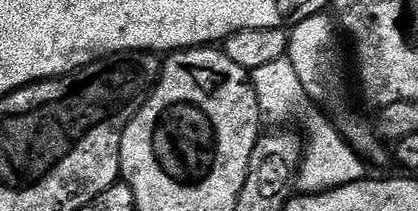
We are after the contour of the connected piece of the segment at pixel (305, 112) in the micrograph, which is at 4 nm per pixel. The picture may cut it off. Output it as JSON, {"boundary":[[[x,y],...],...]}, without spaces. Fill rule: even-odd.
{"boundary":[[[286,58],[279,62],[267,62],[267,66],[259,66],[259,70],[251,73],[255,98],[259,102],[259,110],[266,121],[273,126],[289,126],[292,120],[298,120],[305,127],[303,131],[303,151],[301,169],[297,174],[296,189],[302,195],[313,195],[316,192],[329,192],[341,188],[345,184],[354,184],[366,179],[366,161],[360,152],[345,139],[342,129],[328,124],[321,116],[309,116],[311,101],[303,90],[303,82],[299,82],[295,74],[295,66]]]}

